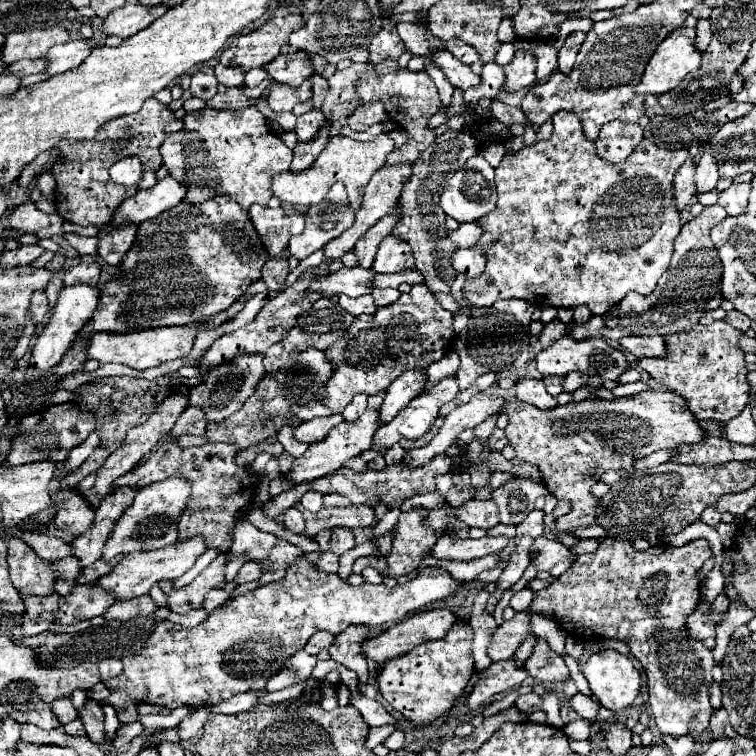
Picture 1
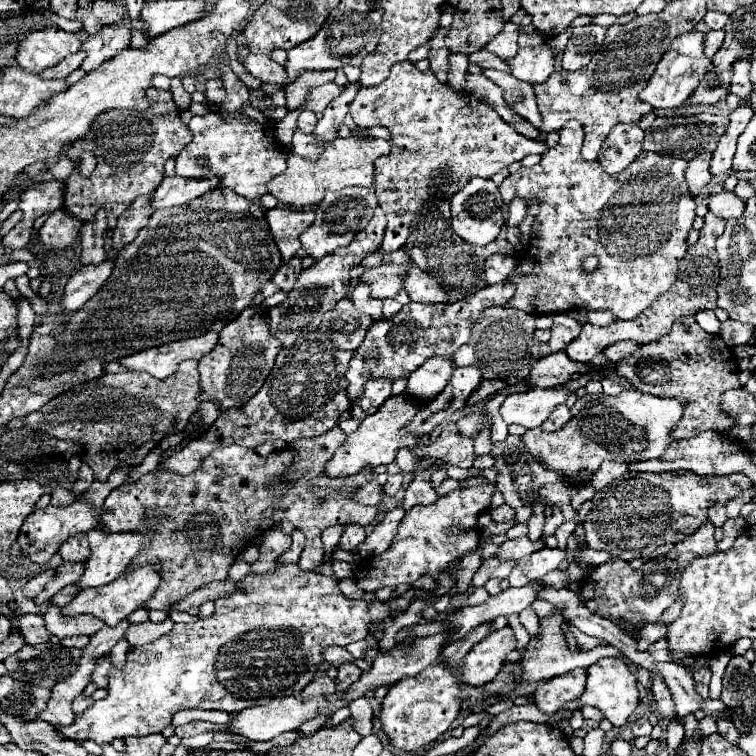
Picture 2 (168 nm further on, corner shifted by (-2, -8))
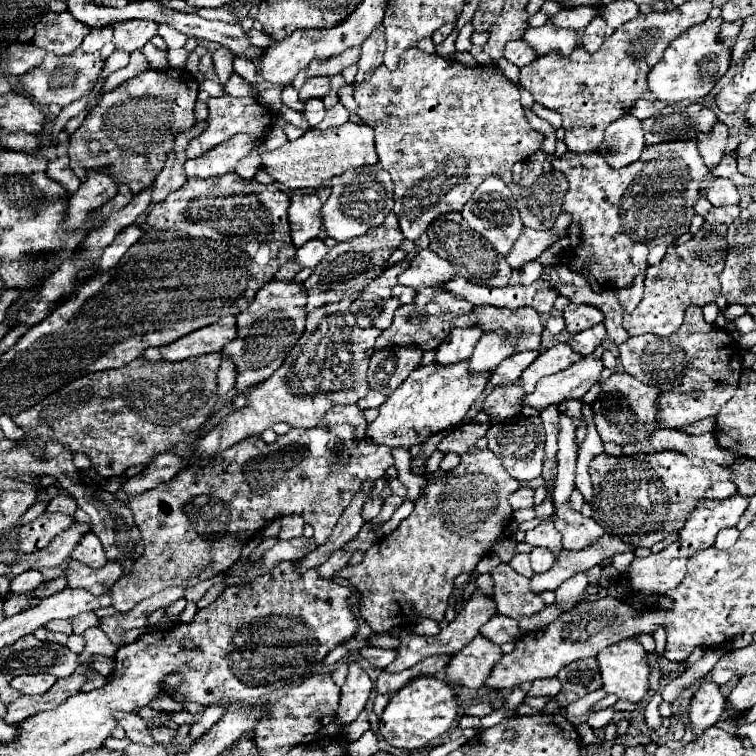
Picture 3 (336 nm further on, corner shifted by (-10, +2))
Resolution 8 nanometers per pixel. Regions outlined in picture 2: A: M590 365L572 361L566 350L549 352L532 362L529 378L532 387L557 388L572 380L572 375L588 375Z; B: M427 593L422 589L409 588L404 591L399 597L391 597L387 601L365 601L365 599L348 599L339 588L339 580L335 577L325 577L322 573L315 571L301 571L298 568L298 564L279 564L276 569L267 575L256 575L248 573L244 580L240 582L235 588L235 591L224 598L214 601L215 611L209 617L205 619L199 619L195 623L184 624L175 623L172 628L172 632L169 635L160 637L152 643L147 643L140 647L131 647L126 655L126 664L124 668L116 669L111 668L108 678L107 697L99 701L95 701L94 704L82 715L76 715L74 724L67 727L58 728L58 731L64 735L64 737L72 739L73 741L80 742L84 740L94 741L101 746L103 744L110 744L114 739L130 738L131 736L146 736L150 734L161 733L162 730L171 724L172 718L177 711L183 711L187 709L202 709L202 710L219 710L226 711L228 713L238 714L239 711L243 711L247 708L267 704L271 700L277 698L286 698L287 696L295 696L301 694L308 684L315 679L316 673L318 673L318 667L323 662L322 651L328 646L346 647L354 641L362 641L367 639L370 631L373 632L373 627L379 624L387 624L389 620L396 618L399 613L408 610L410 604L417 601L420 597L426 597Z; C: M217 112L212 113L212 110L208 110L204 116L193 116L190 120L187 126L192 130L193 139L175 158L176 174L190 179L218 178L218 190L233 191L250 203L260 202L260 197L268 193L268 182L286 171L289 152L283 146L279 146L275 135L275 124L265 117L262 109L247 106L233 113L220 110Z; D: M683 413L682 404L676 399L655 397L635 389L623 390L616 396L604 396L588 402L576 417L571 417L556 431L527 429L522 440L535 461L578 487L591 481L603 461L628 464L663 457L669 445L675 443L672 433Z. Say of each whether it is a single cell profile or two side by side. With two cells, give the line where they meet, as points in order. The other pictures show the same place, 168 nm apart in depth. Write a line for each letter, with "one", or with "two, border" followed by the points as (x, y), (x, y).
A: one
B: one
C: one
D: one

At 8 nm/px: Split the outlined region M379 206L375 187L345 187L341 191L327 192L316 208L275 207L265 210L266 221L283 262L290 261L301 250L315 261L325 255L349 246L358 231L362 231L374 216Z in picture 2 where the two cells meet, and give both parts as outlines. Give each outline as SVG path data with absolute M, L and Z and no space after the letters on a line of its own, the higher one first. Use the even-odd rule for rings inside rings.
M345 187L341 191L327 192L322 202L316 205L314 222L300 235L301 250L315 261L325 255L337 251L338 248L349 246L358 231L362 231L374 216L379 206L375 195L375 187Z
M277 206L265 210L265 216L283 262L290 261L301 251L300 235L314 222L315 210Z

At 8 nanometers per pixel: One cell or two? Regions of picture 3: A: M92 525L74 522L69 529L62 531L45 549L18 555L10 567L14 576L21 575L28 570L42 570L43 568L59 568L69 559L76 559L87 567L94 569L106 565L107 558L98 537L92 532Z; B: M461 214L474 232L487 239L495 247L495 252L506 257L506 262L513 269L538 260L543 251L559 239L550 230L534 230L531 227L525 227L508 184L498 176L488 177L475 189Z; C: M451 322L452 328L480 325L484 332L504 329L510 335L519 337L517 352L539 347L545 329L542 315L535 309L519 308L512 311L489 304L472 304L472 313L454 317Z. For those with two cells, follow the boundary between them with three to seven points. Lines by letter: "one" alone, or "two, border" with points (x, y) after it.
A: two, border (90, 532), (86, 532), (79, 539), (69, 555), (70, 558)
B: two, border (524, 226), (515, 242), (506, 257)
C: one

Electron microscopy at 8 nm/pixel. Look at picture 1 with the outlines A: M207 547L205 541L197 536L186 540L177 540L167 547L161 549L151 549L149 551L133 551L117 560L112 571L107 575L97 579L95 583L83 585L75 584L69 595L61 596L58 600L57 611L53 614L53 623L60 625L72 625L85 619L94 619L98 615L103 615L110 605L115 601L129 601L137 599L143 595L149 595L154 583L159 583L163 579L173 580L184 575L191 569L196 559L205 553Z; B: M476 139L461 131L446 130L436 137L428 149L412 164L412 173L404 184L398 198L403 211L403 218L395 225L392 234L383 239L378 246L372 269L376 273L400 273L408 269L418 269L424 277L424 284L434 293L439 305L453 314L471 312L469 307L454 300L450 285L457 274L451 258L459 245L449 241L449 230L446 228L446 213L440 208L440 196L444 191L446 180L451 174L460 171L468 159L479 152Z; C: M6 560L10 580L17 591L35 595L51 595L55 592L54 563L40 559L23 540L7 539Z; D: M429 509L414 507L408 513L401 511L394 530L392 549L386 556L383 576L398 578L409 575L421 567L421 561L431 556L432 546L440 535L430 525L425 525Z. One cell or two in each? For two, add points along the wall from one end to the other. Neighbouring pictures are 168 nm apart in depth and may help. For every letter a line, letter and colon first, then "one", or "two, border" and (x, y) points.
A: two, border (94, 583), (102, 589), (106, 589), (116, 600)
B: two, border (392, 234), (407, 243), (411, 250), (415, 267)
C: one
D: one

